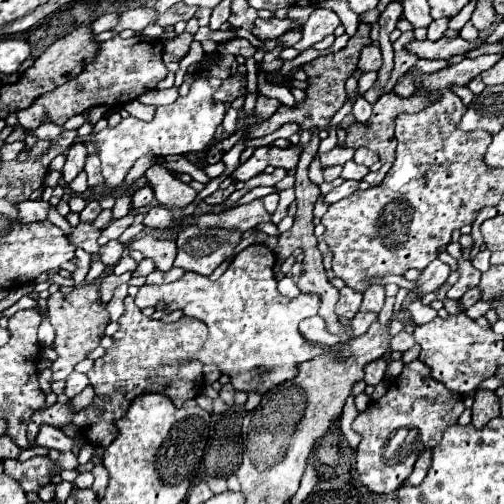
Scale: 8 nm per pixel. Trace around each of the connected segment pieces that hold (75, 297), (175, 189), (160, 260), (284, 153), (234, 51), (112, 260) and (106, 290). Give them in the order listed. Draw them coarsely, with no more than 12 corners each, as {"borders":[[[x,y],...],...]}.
{"borders":[[[96,283],[48,297],[52,379],[100,345],[110,317]],[[154,163],[146,171],[158,203],[178,211],[196,191]],[[142,235],[128,245],[168,271],[176,259],[176,243]],[[258,147],[230,177],[248,181],[268,165],[296,169],[302,147]],[[246,39],[218,43],[220,55],[254,55],[254,47]],[[110,241],[98,249],[102,263],[116,265],[124,245]],[[132,273],[102,277],[102,301],[108,303],[118,285],[126,283]]]}

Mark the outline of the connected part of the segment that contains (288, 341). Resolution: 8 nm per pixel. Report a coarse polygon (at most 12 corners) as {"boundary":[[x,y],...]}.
{"boundary":[[240,251],[216,281],[186,271],[140,287],[210,331],[200,353],[264,395],[322,349],[298,331],[320,297],[276,289],[276,255]]}

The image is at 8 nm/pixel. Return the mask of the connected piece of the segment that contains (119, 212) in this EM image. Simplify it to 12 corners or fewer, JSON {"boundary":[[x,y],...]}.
{"boundary":[[127,194],[116,199],[111,220],[129,213],[131,200]]}

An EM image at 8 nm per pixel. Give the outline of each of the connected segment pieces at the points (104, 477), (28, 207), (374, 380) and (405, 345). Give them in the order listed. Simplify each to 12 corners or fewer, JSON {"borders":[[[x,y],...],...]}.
{"borders":[[[94,461],[94,485],[96,493],[104,493],[108,473],[102,461]],[[22,201],[16,205],[22,223],[48,217],[50,203]],[[376,359],[366,365],[364,381],[378,385],[386,373],[388,361]],[[406,331],[398,333],[390,349],[406,351],[414,345],[414,337]]]}

